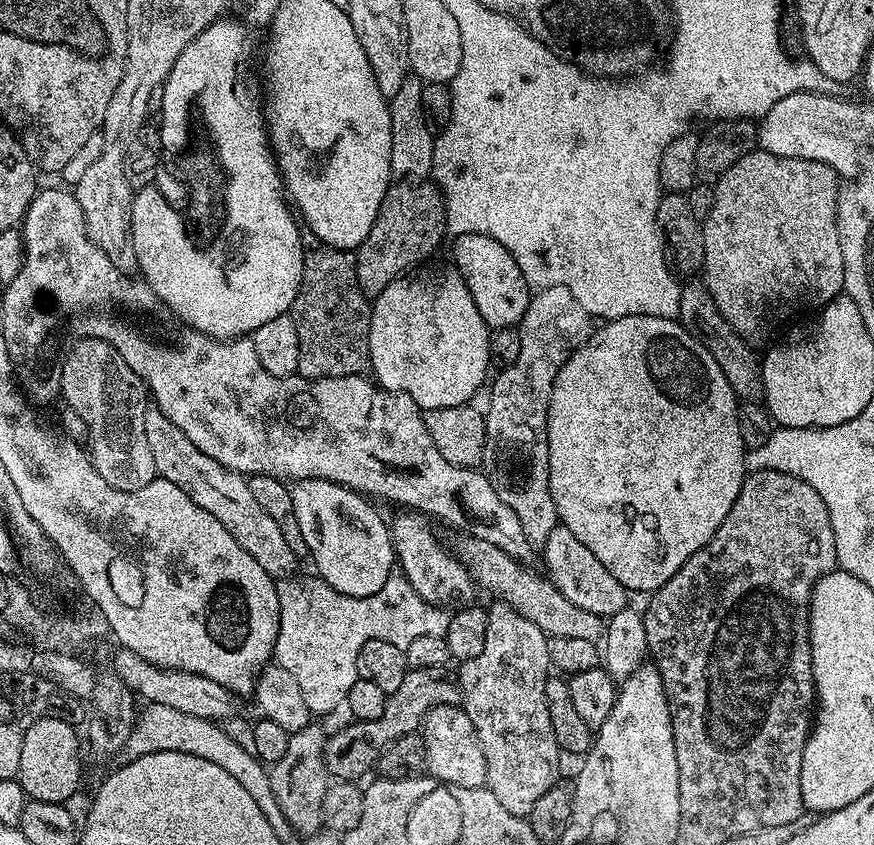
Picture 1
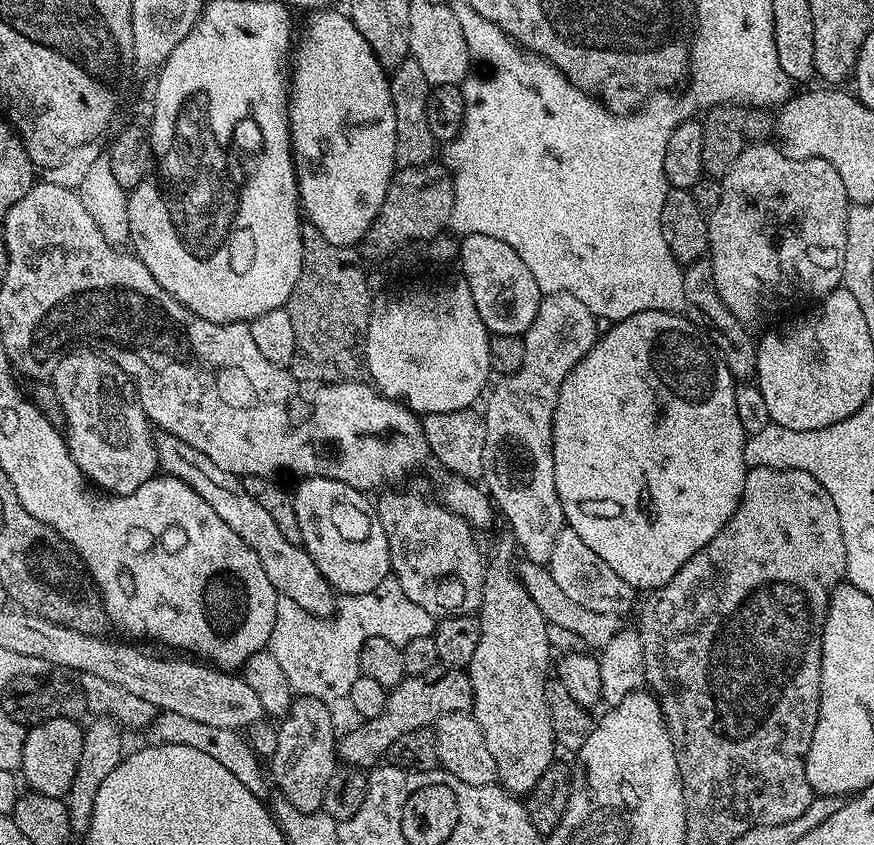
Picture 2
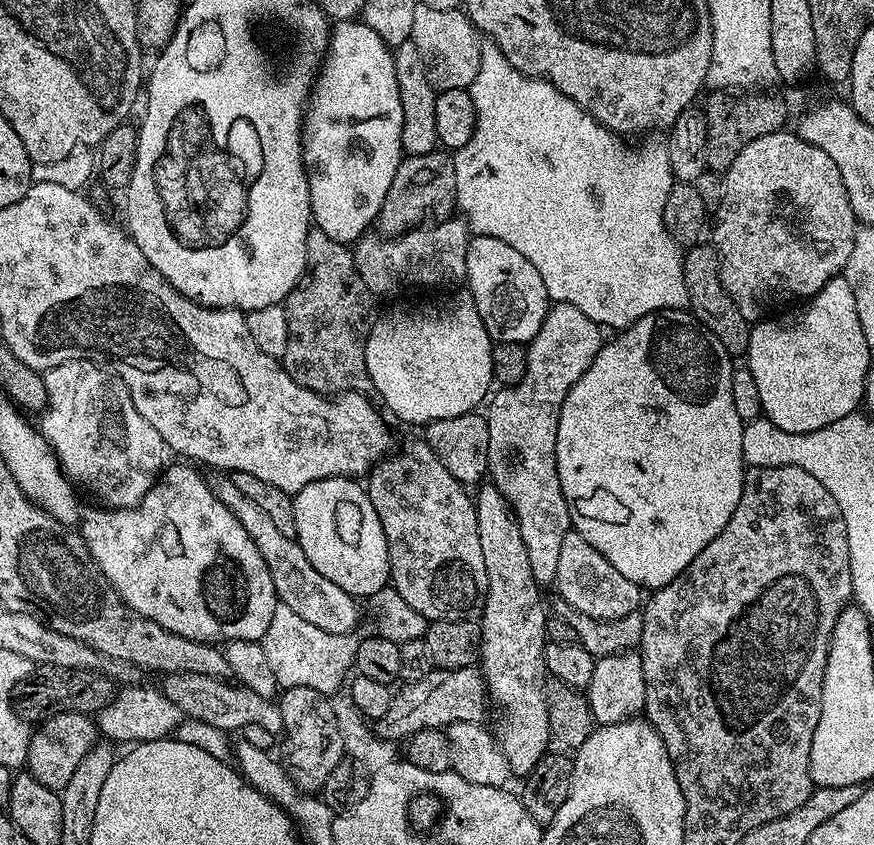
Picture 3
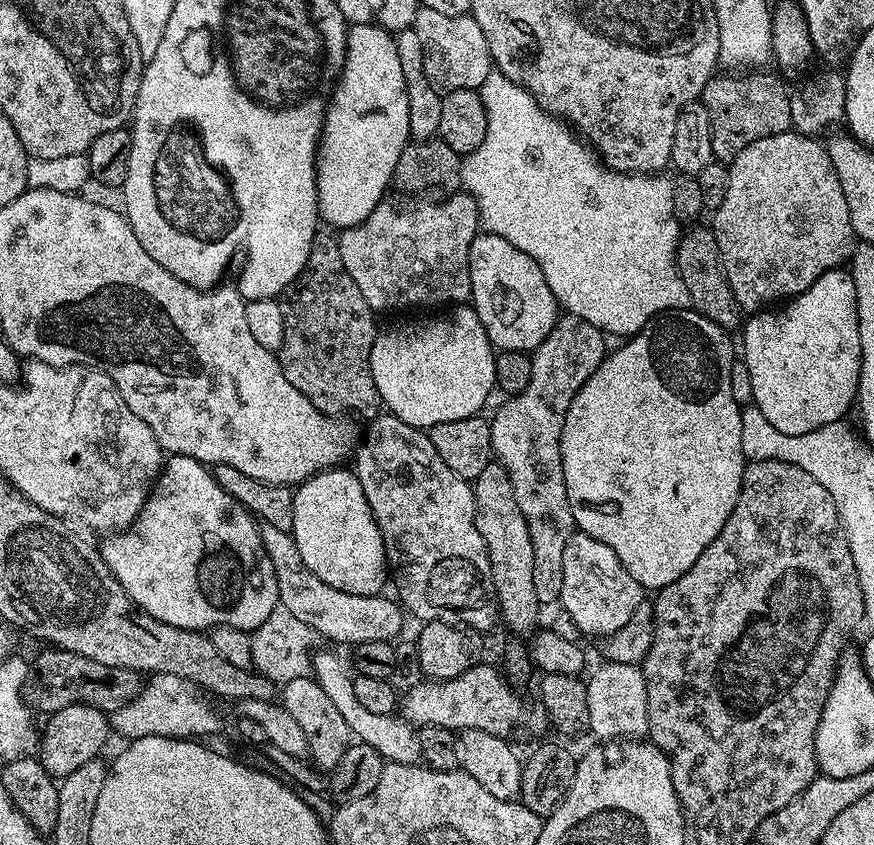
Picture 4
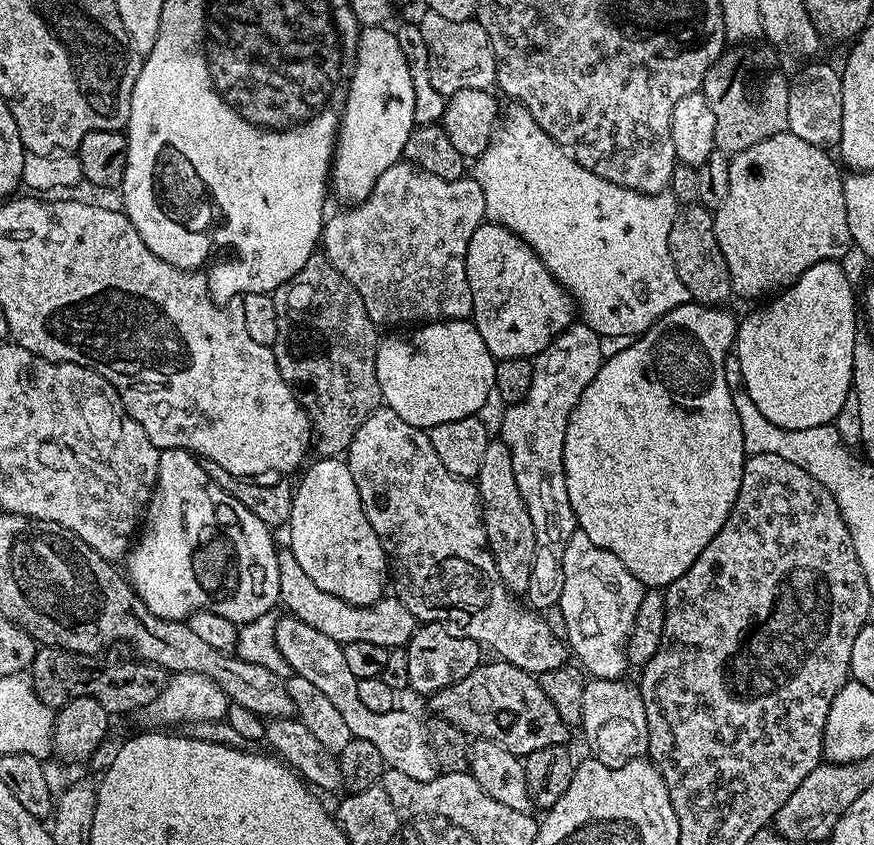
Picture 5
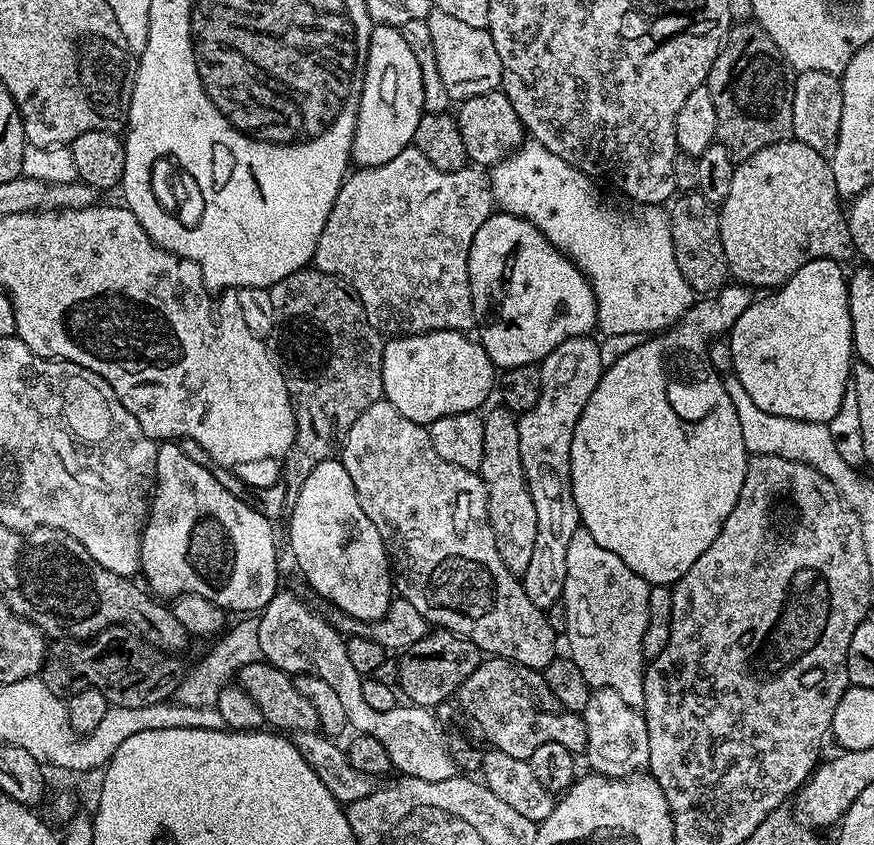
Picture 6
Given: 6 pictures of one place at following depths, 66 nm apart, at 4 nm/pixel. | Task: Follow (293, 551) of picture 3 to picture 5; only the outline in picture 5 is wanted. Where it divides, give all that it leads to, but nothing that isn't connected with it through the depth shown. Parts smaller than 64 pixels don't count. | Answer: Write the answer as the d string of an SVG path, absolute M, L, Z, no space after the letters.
M280 550L276 553L278 560L279 603L285 604L287 611L297 616L306 626L314 626L326 638L334 638L334 642L346 645L350 642L374 642L374 646L382 646L389 650L403 649L408 639L416 632L418 621L410 610L395 594L385 594L380 601L370 606L354 606L342 602L342 598L334 598L334 594L326 594L306 575L306 570L298 566L298 558L294 558L291 550Z

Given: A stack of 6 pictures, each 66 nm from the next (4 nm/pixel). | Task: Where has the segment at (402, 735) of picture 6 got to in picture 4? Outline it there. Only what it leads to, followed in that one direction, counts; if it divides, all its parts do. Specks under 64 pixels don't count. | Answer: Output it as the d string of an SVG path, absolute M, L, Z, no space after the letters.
M320 652L314 656L310 664L310 672L318 682L318 686L322 690L326 690L330 702L334 702L334 706L338 706L338 714L342 714L342 718L346 718L349 733L359 743L374 746L374 750L378 750L378 754L384 757L389 764L419 765L421 763L420 737L417 729L399 715L378 714L375 716L371 710L366 710L366 706L362 706L358 702L358 698L354 698L353 677L344 673L344 664L334 653Z

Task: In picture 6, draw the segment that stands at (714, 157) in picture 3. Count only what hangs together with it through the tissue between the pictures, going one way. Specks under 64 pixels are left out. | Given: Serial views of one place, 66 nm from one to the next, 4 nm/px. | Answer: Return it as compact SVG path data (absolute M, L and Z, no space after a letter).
M736 22L728 29L724 44L708 71L706 87L714 98L716 140L725 144L733 157L743 158L766 146L787 140L792 136L792 103L794 102L794 76L778 46L755 22Z

